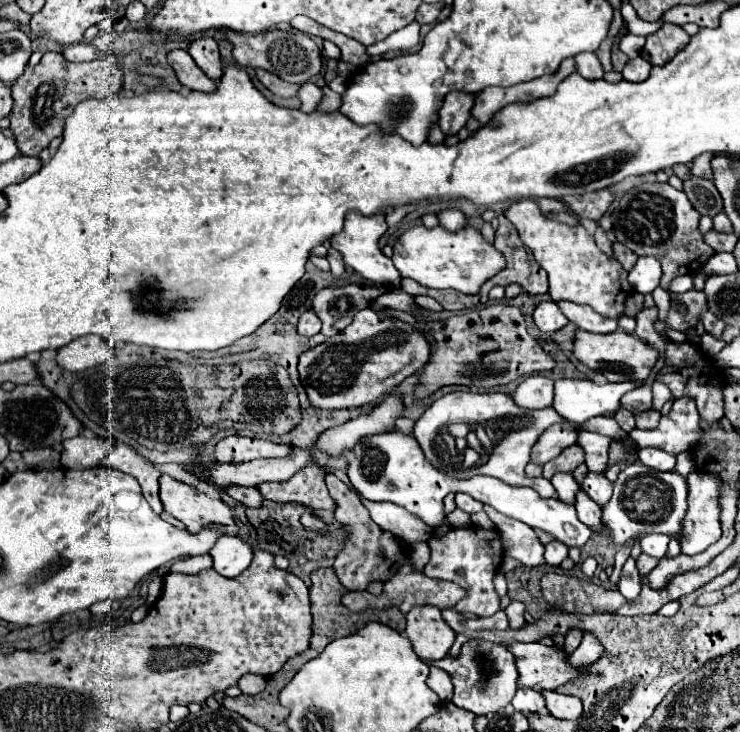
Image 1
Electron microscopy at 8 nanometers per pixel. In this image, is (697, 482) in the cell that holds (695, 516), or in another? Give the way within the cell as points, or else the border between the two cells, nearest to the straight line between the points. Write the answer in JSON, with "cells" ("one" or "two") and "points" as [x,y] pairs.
{"cells":"one","points":[[700,499]]}

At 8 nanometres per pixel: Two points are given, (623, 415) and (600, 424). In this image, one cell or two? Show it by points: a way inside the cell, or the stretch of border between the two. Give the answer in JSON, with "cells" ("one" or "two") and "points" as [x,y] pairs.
{"cells":"two","points":[[615,418],[616,423],[618,423],[618,425],[620,425],[620,427],[626,433],[630,434]]}

